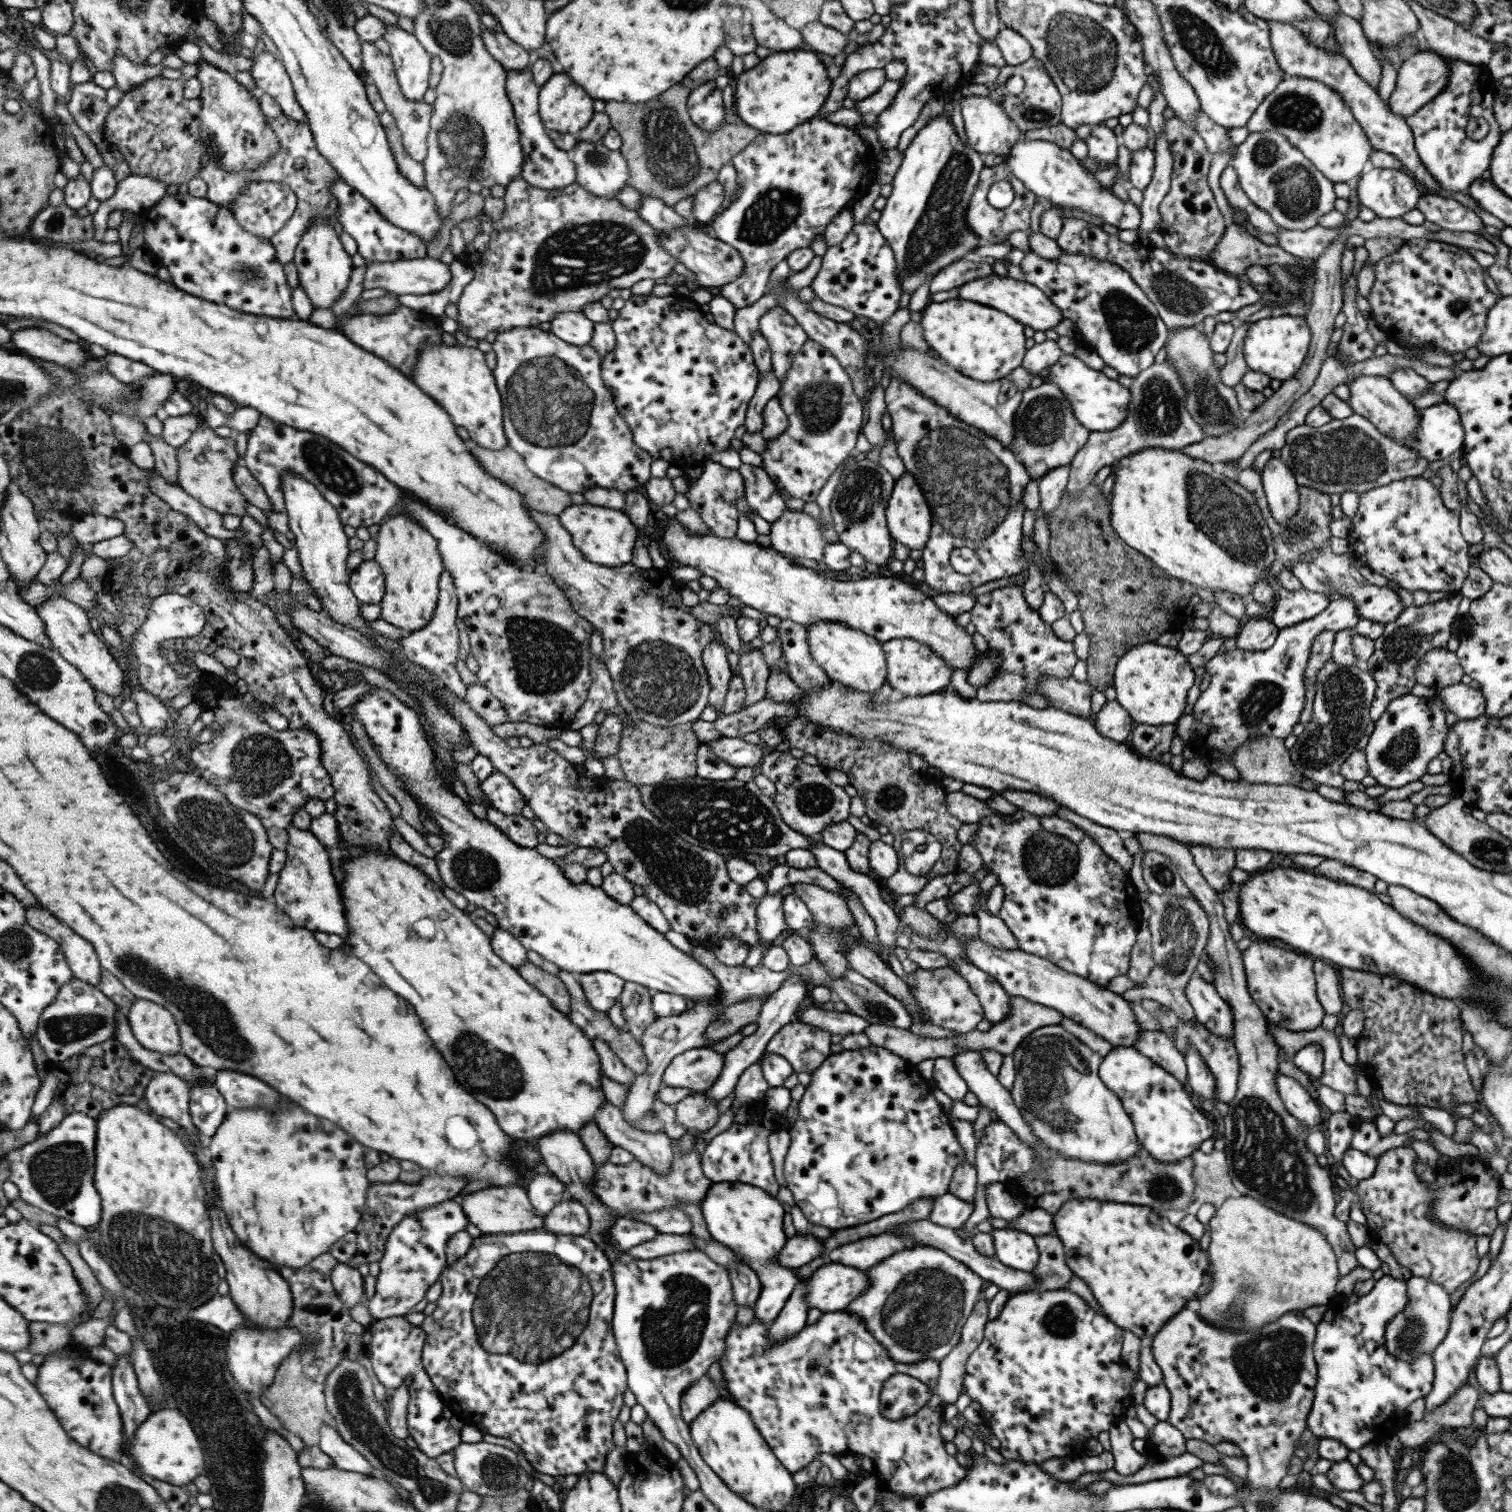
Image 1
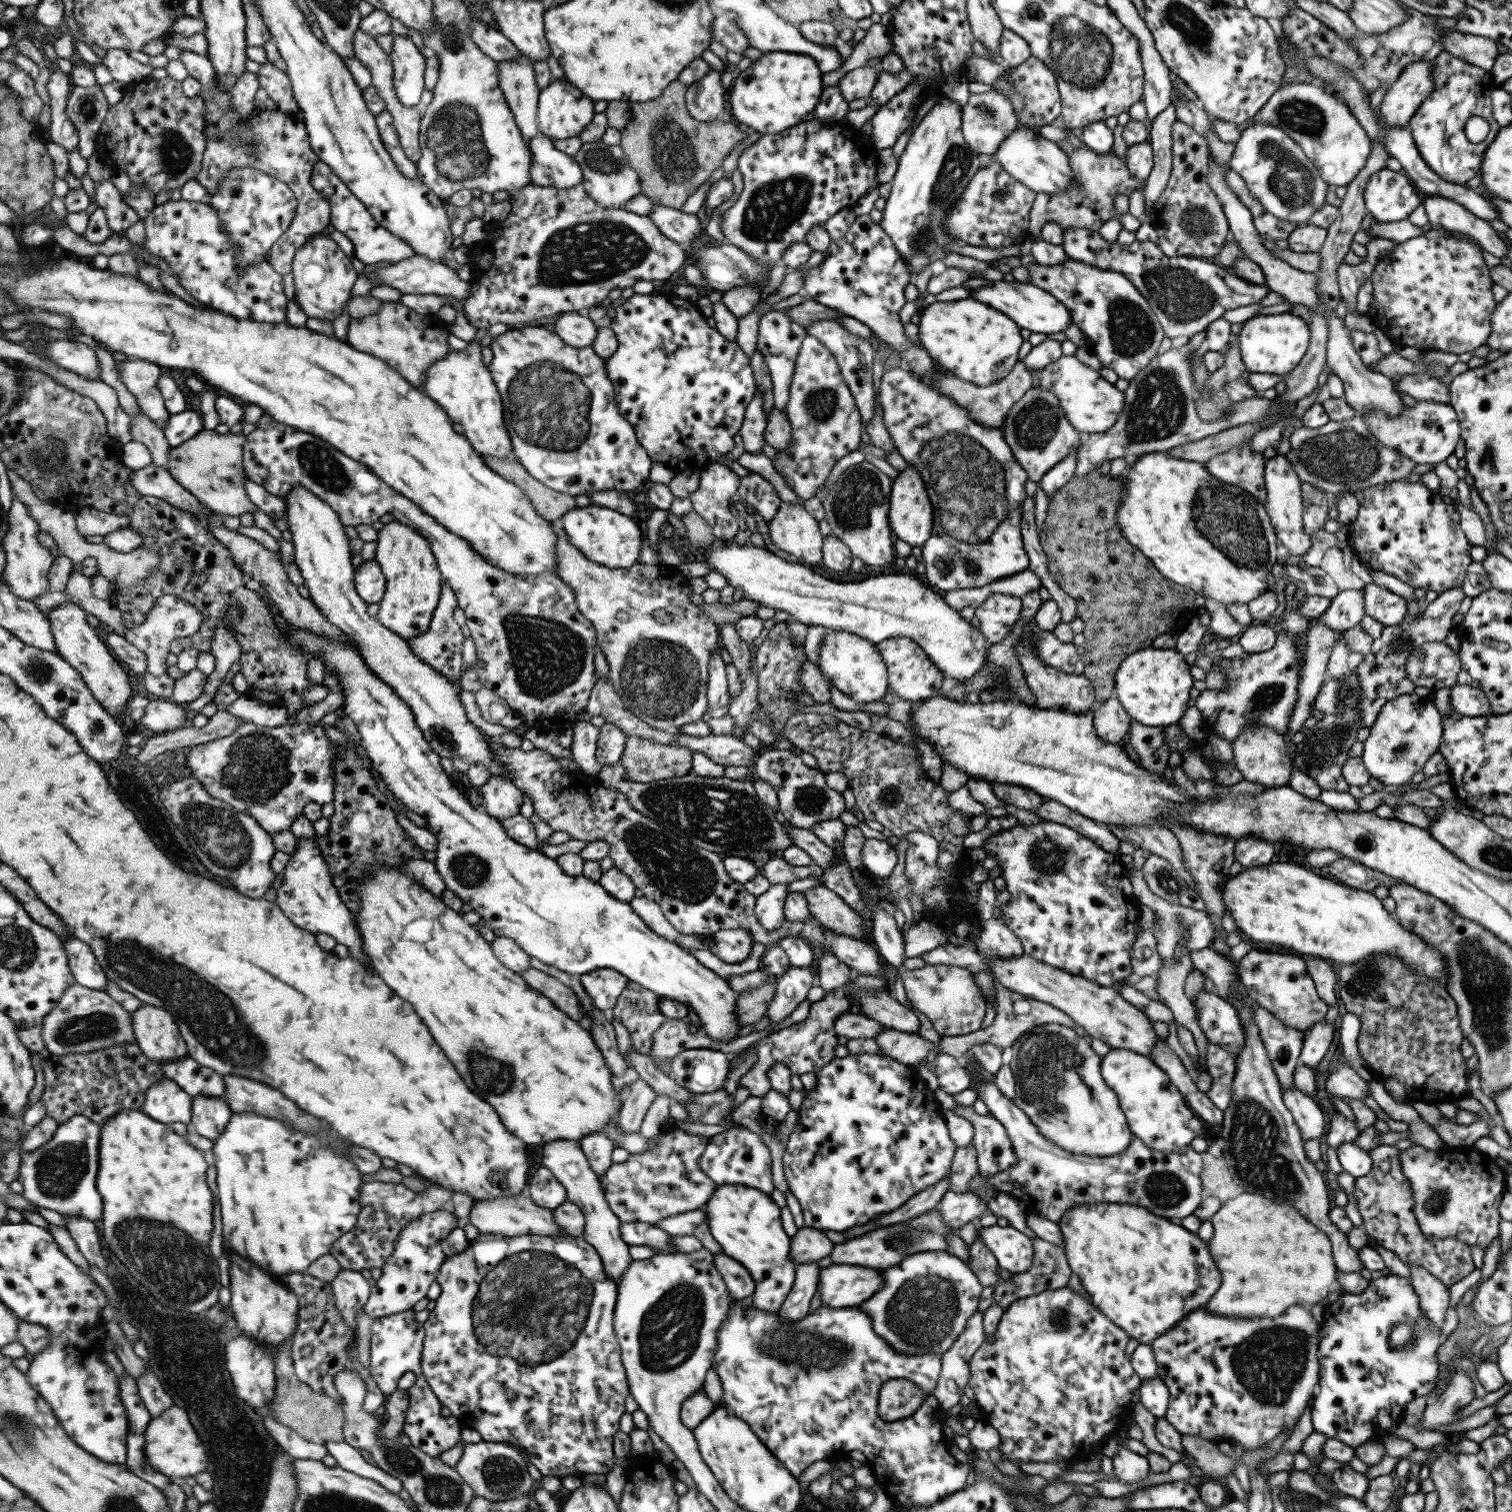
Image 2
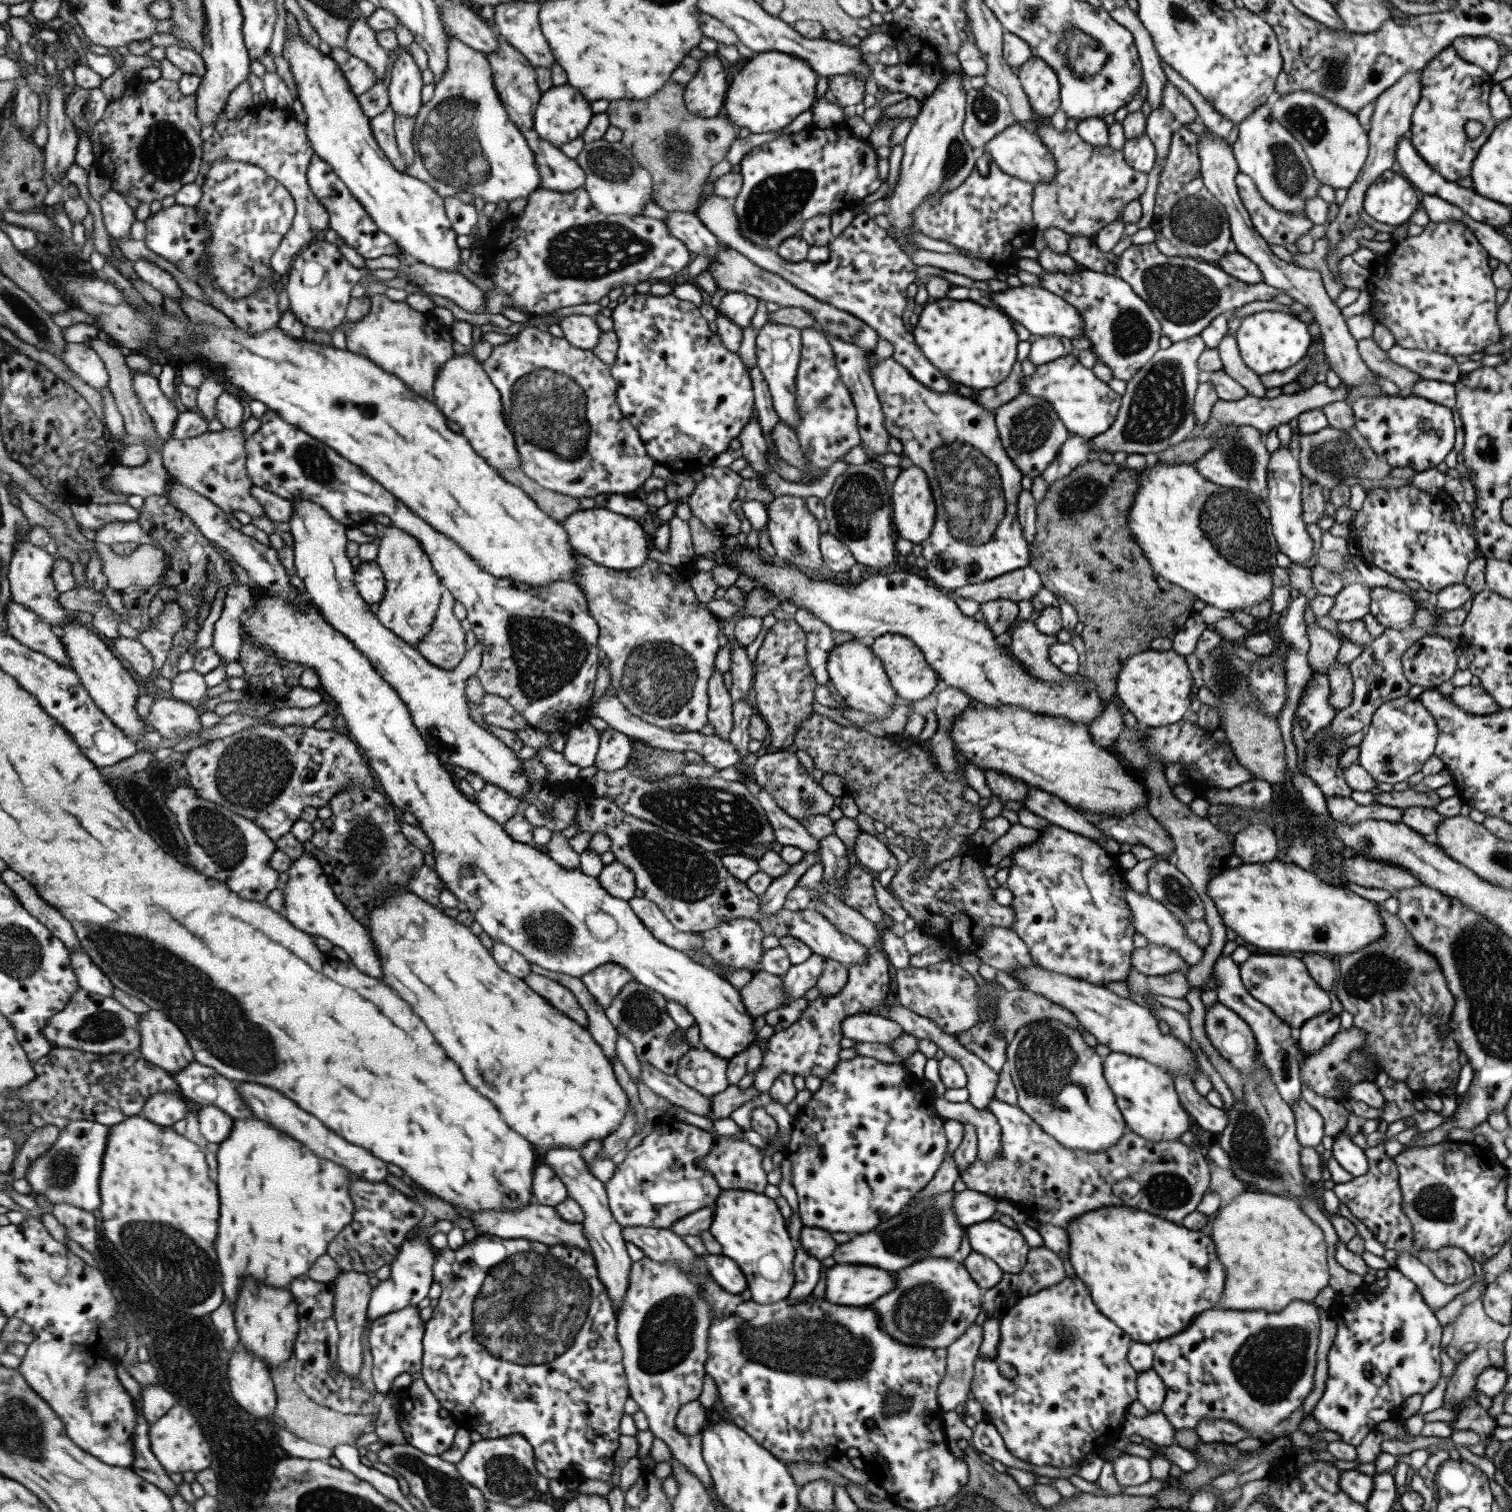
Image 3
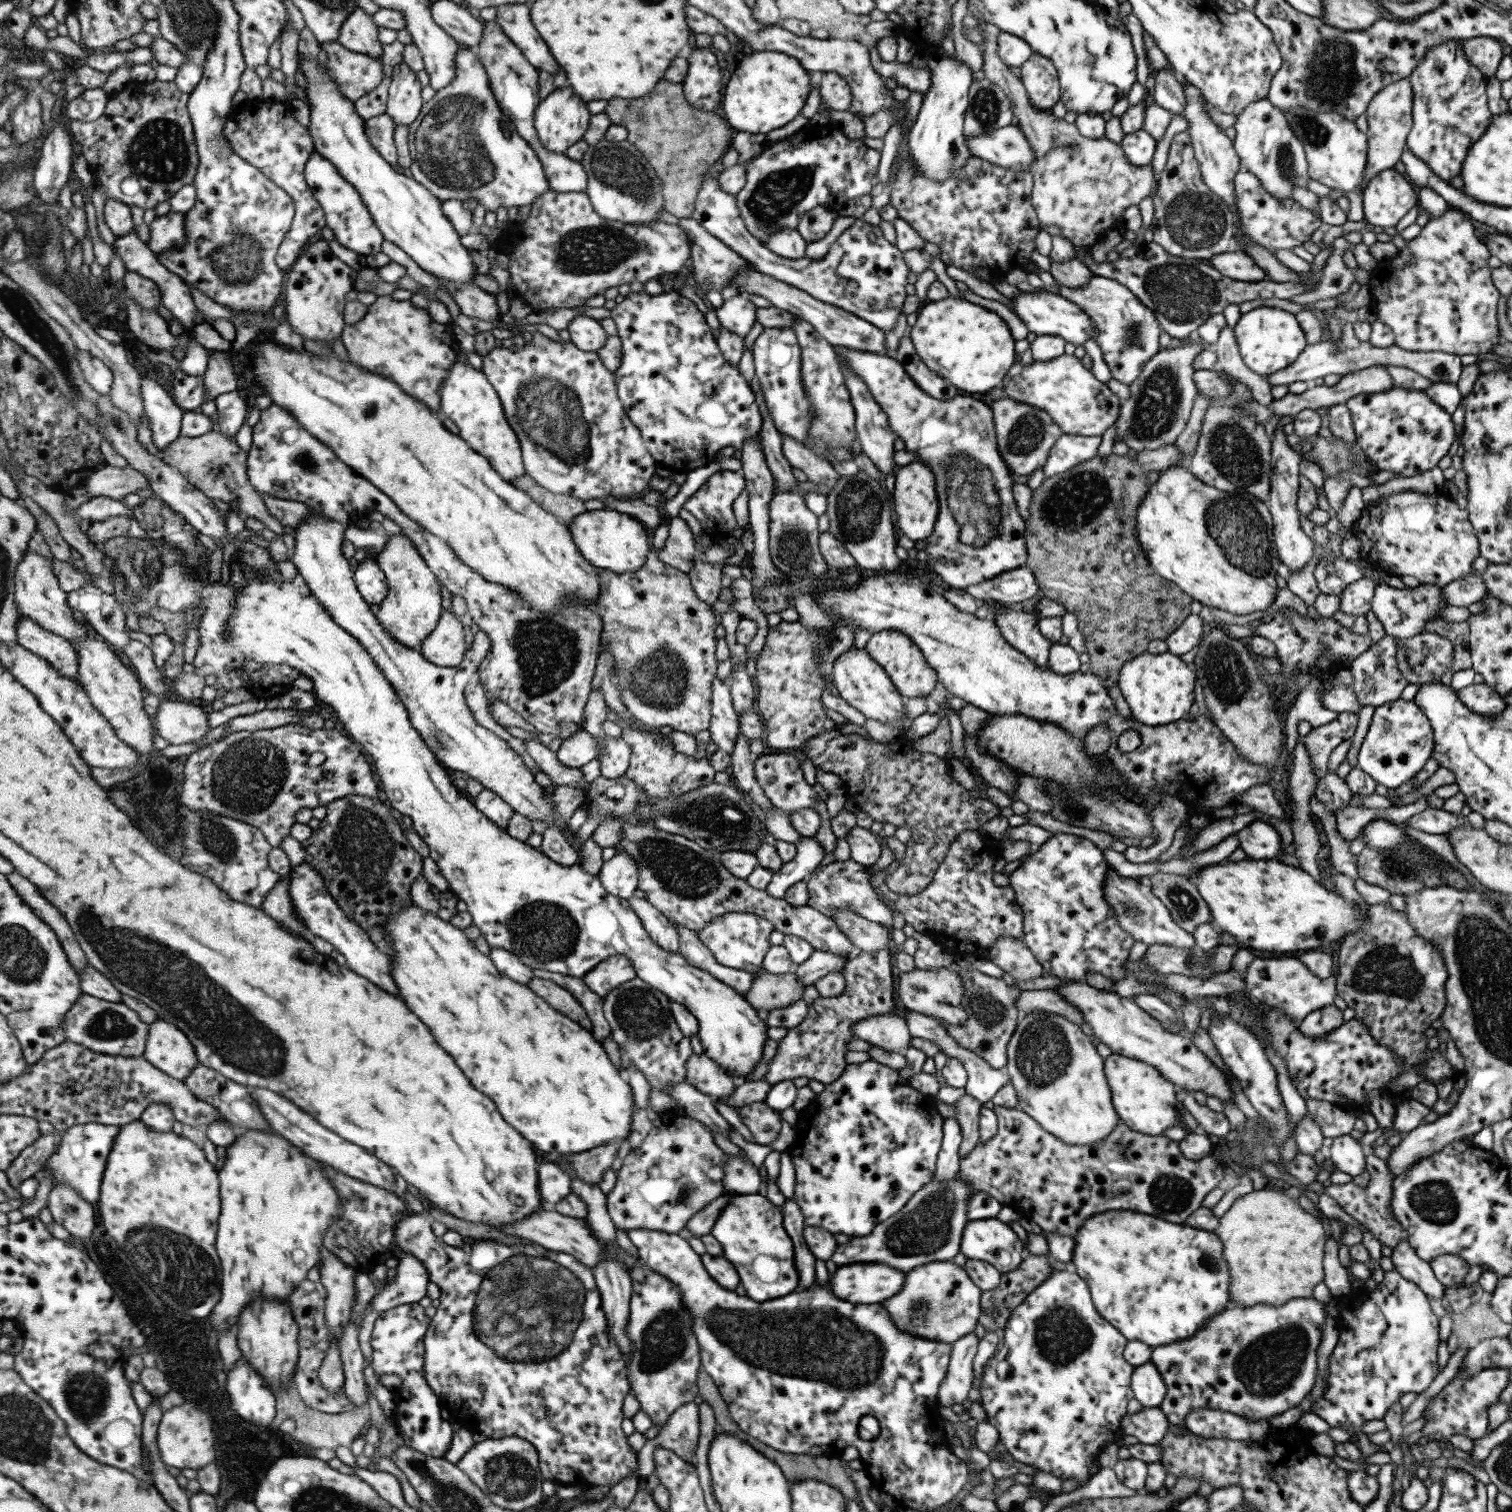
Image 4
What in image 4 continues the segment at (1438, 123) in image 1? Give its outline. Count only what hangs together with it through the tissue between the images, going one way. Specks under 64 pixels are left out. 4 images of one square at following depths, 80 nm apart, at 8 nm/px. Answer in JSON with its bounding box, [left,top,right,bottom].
[1406,39,1492,181]

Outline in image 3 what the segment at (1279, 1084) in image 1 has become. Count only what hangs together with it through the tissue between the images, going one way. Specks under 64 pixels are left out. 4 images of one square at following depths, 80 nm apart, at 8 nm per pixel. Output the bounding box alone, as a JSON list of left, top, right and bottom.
[1289,1098,1324,1147]

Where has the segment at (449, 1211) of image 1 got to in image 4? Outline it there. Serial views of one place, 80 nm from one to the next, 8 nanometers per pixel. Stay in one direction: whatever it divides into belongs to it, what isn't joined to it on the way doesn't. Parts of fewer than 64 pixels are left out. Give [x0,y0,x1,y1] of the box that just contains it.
[370,1252,431,1316]

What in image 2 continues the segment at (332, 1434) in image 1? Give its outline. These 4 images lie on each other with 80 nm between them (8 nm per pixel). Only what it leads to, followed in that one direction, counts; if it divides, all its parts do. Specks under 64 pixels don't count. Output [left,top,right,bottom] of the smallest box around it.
[325,1441,403,1494]

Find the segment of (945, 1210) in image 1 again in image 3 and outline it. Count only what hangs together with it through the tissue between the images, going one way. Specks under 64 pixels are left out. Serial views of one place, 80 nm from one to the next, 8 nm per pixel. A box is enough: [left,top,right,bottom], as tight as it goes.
[952,1189,996,1227]

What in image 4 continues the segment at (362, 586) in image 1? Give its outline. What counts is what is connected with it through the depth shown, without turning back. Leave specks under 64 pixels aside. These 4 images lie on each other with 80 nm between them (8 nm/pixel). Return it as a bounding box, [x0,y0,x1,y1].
[355,558,388,605]

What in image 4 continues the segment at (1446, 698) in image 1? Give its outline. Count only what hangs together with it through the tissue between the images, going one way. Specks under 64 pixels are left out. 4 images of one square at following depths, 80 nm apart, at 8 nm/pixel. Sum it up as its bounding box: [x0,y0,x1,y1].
[1455,683,1506,716]

